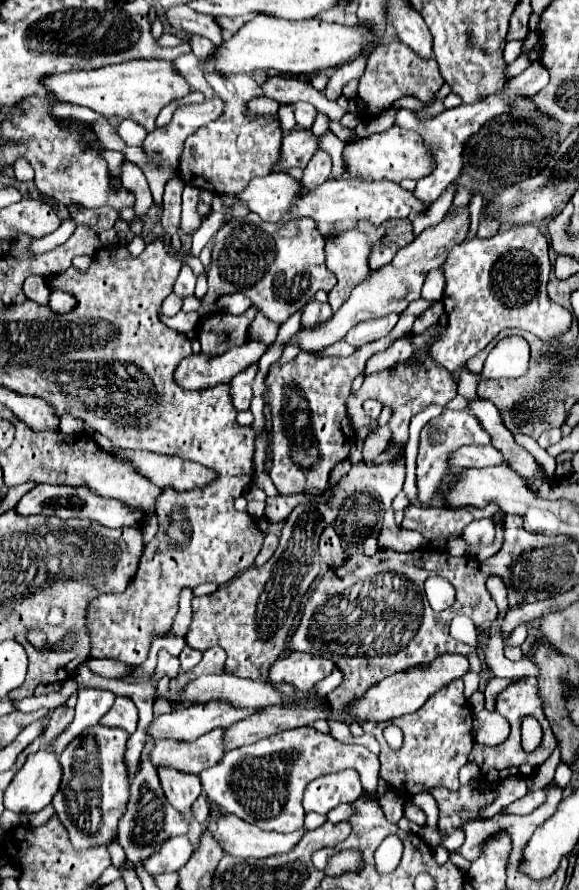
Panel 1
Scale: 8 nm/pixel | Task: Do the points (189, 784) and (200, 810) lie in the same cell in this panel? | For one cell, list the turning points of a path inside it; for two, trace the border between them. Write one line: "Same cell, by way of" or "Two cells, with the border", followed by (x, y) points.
Two cells, with the border (188, 814), (188, 811), (189, 809), (191, 809), (192, 804), (201, 796), (201, 793), (203, 793)

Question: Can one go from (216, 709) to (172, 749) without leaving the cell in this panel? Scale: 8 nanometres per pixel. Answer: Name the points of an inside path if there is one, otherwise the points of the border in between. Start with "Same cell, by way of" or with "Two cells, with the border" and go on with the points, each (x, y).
Two cells, with the border (157, 741), (159, 739), (194, 741), (196, 740), (196, 738), (199, 738), (200, 736), (206, 734), (206, 732), (211, 732), (216, 728), (227, 729)

